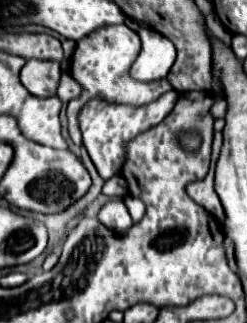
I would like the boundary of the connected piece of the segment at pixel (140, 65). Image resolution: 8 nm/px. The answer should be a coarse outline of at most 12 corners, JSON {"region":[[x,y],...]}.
{"region":[[139,30],[141,52],[131,64],[131,78],[165,78],[175,62],[163,34]]}

